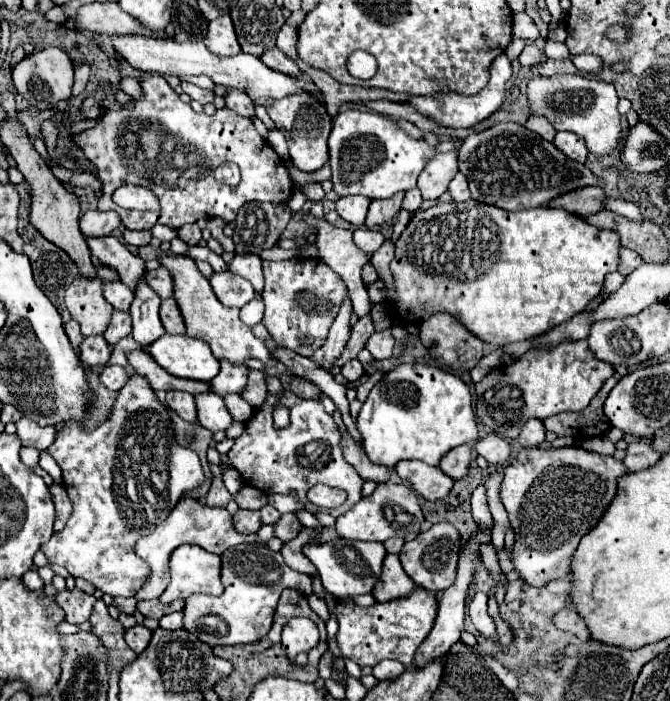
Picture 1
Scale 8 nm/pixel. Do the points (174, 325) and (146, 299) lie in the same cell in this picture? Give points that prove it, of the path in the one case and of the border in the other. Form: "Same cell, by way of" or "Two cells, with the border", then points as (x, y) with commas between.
Two cells, with the border (162, 300), (159, 307), (159, 313), (161, 323), (163, 324), (163, 327), (165, 327), (166, 332)

